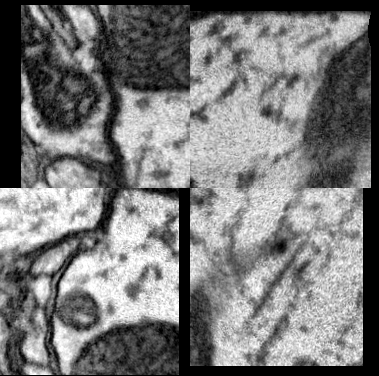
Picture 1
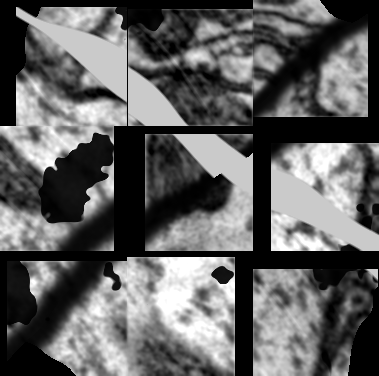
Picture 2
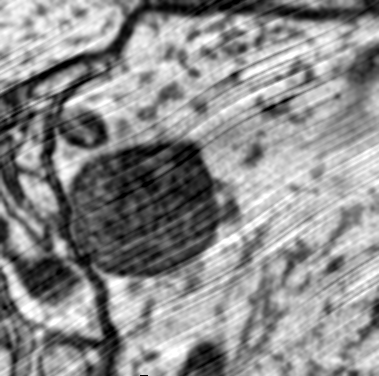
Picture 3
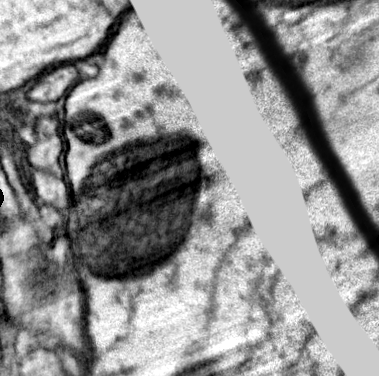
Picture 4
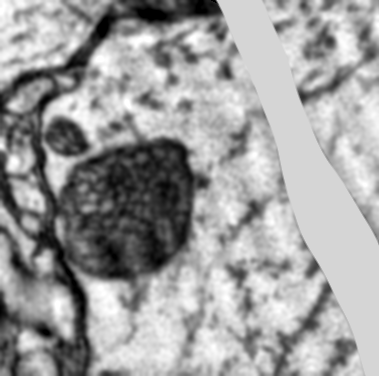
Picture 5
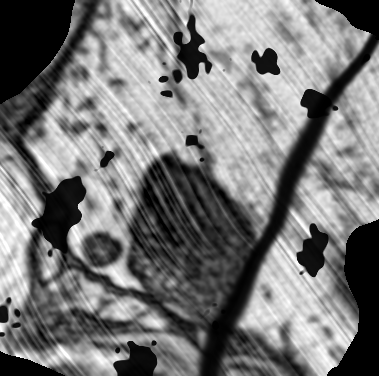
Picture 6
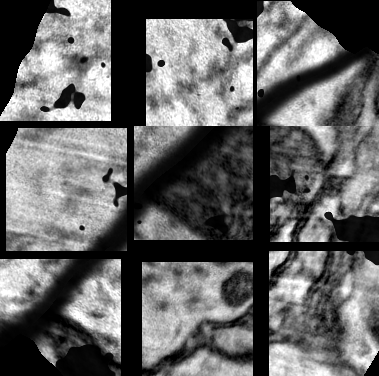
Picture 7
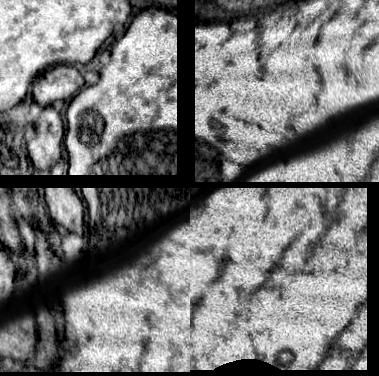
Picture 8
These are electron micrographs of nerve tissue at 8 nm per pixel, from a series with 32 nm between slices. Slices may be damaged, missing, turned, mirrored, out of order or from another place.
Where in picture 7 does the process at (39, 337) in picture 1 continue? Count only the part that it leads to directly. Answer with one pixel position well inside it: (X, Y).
(290, 286)

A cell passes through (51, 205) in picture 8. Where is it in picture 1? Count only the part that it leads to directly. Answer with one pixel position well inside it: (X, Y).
(87, 27)

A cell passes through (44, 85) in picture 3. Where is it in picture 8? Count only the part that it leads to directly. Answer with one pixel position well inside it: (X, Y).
(63, 82)

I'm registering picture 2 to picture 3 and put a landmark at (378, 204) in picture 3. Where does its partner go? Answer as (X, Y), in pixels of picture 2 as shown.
(94, 352)

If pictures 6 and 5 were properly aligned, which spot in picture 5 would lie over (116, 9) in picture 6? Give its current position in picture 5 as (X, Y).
(336, 10)

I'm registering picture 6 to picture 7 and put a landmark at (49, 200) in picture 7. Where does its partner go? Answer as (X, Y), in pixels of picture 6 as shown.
(213, 37)

